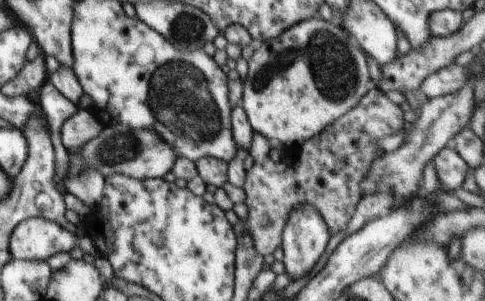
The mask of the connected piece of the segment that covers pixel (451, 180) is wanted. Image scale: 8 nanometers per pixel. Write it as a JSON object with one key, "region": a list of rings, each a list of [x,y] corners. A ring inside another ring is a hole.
{"region":[[[451,145],[451,146],[443,147],[443,149],[441,149],[441,151],[439,151],[439,153],[437,153],[437,154],[434,156],[433,163],[435,164],[435,170],[437,171],[437,177],[438,177],[438,180],[439,180],[441,186],[440,186],[440,189],[439,189],[437,192],[429,192],[429,193],[427,193],[427,196],[429,196],[431,193],[435,193],[435,194],[436,194],[436,193],[438,193],[438,192],[453,194],[453,193],[456,191],[456,189],[459,188],[459,187],[461,187],[462,183],[465,181],[465,177],[466,177],[467,172],[468,172],[468,170],[469,170],[469,167],[468,167],[467,163],[461,158],[461,155],[459,155],[459,153],[455,150],[455,148],[454,148],[452,145]]]}

